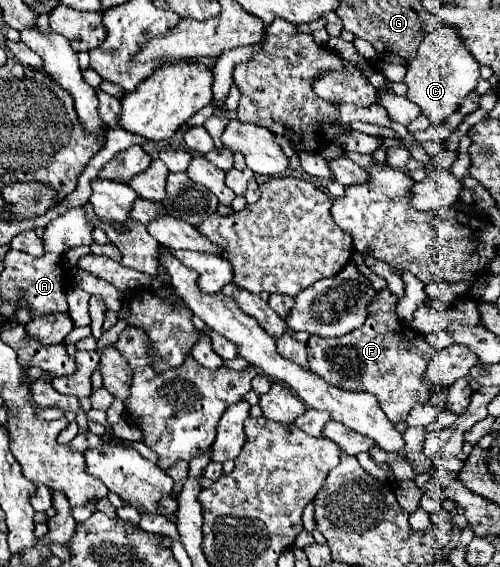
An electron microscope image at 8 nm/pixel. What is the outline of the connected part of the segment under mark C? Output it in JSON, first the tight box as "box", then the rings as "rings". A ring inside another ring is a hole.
{"box":[404,24,480,124],"rings":[[[446,24],[436,32],[424,36],[416,58],[412,60],[412,64],[408,64],[404,78],[404,84],[408,86],[406,98],[420,106],[430,124],[440,124],[460,108],[462,100],[476,88],[478,78],[480,64],[476,64],[474,56],[468,52],[468,48],[464,48],[464,42],[460,40],[460,36],[456,36],[456,30]]]}

